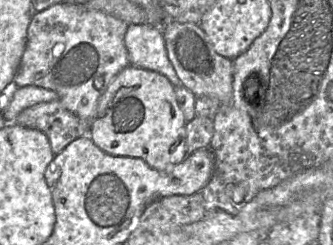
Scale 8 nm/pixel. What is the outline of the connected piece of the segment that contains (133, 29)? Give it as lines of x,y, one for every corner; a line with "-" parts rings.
148,24
129,25
125,46
130,65
158,72
167,77
174,87
182,86
169,60
161,28

